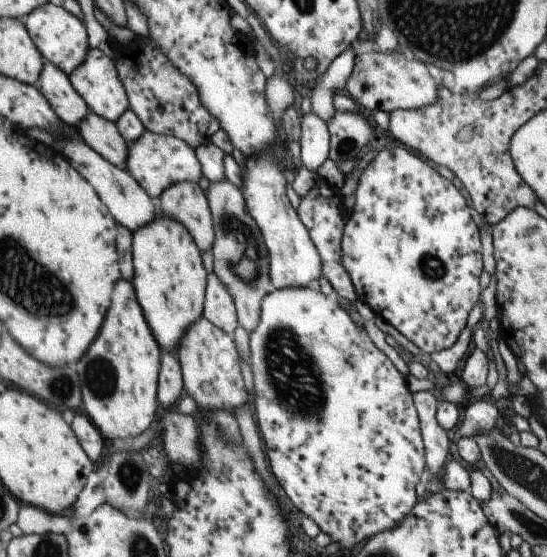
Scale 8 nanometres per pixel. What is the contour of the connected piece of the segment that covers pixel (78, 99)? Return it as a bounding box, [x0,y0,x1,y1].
[37,59,90,127]

